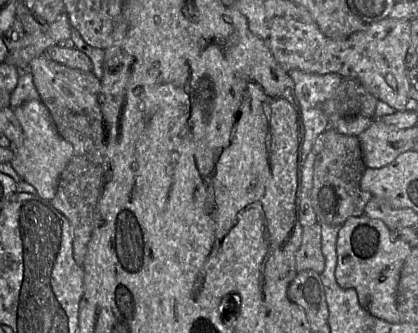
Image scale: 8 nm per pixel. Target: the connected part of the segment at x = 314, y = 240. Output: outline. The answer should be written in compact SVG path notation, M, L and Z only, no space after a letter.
M321 224L304 227L301 244L295 254L296 271L312 270L321 274L325 267L325 257L321 250Z

